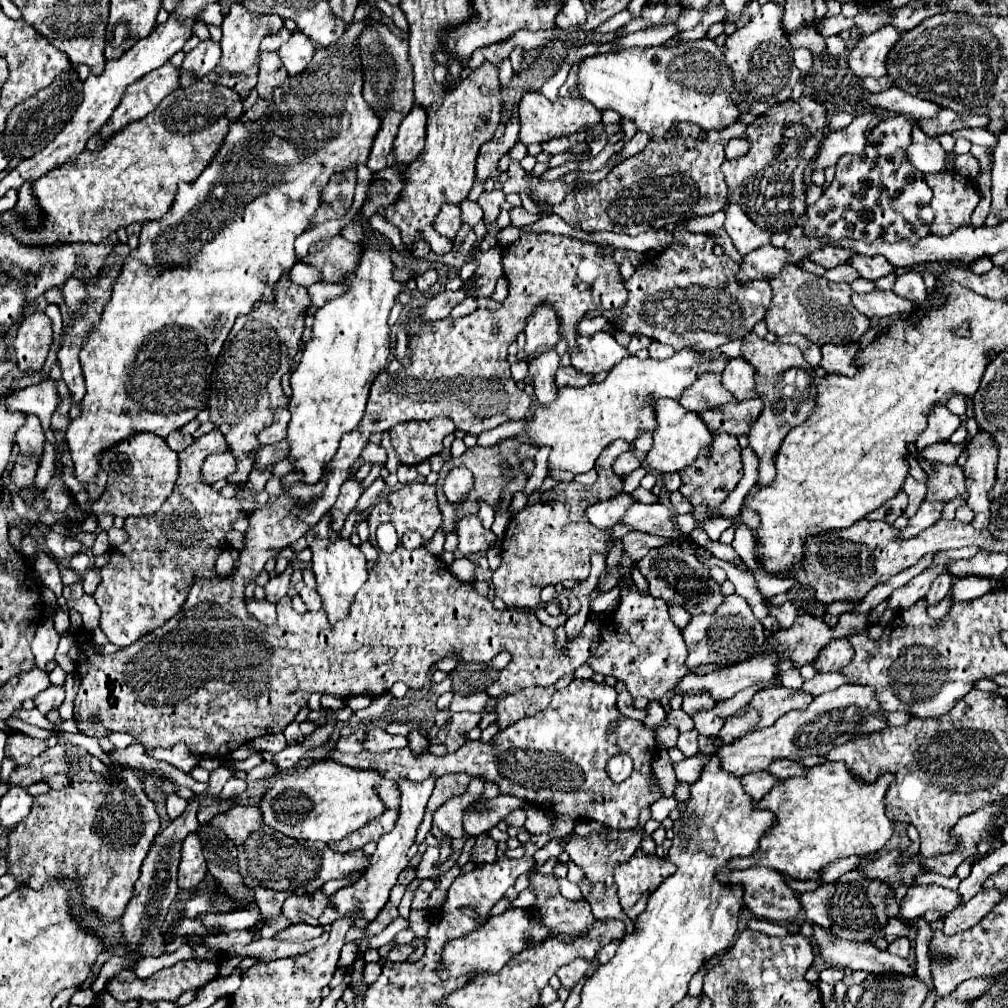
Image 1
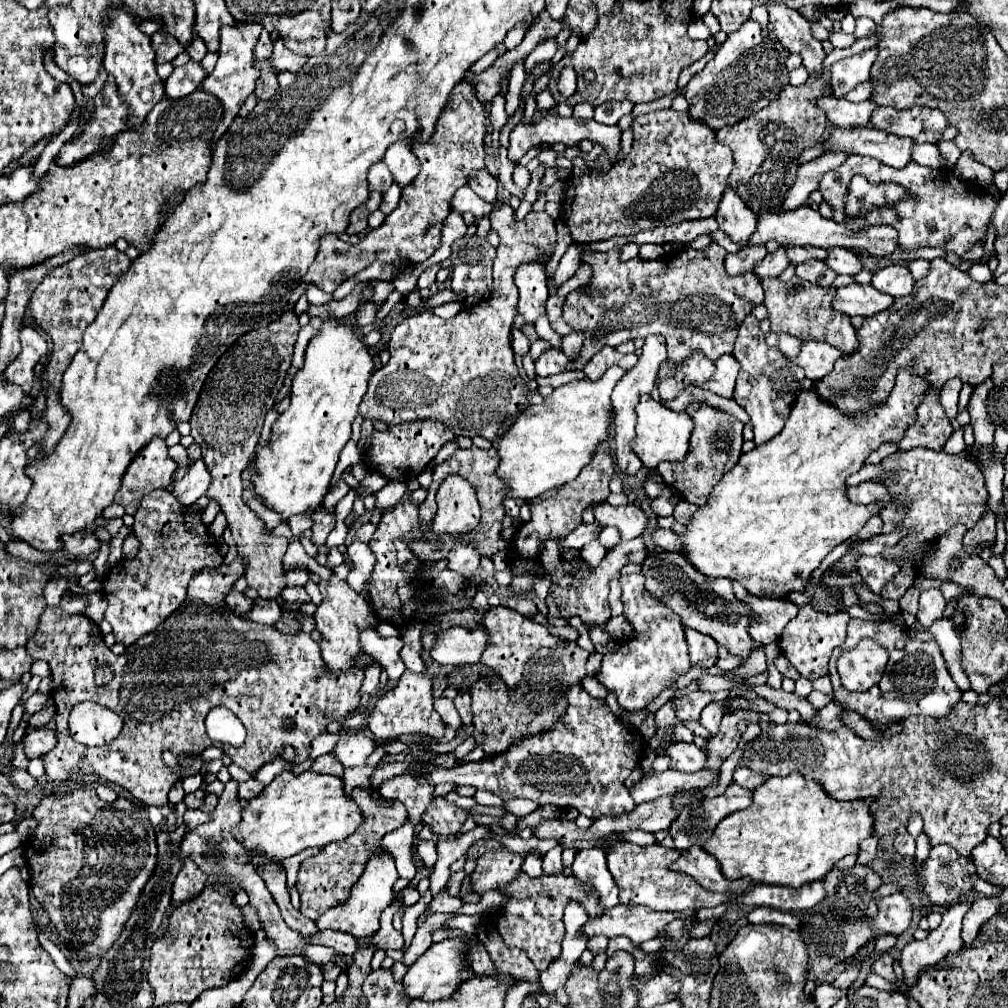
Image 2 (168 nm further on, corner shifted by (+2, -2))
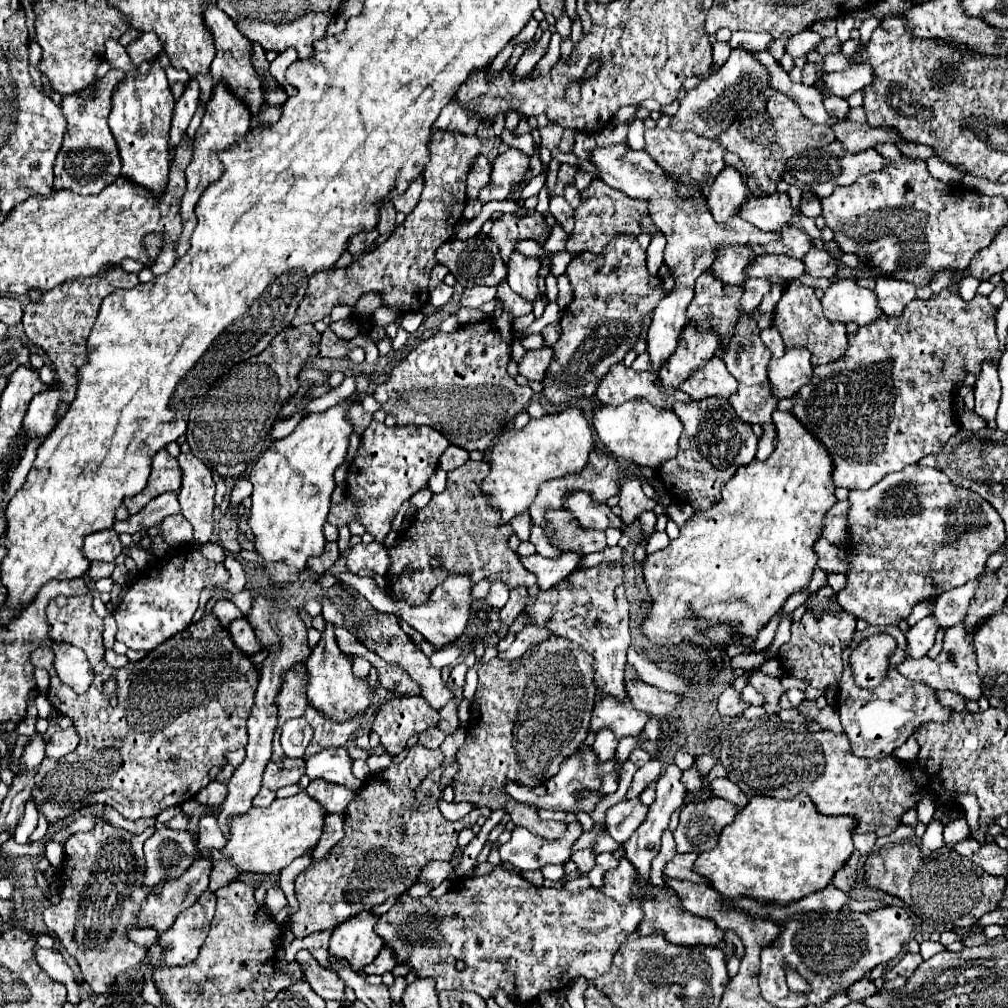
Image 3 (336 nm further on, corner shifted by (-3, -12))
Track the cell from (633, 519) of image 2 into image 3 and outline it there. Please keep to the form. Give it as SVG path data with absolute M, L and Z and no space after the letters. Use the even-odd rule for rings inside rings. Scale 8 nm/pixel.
M572 493L566 499L566 509L578 517L584 529L600 529L606 531L608 527L620 529L620 517L616 517L606 503L590 501L588 493Z

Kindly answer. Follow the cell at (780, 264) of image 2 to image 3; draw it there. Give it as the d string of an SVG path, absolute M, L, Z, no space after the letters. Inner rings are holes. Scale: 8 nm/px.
M746 279L744 281L744 295L740 299L742 313L752 313L754 307L762 301L762 297L772 289L770 279Z

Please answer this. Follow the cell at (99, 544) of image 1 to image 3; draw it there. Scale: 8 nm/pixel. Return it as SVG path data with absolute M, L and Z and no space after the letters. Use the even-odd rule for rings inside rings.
M176 491L162 493L162 495L154 497L154 501L150 501L150 505L146 505L146 509L142 509L142 513L130 515L126 521L116 521L114 531L132 535L136 531L140 531L140 527L152 527L152 525L160 523L164 517L176 515L176 513L180 513L178 493Z

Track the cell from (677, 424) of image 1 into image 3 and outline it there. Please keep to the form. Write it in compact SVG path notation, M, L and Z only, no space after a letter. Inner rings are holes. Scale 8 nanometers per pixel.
M632 399L618 407L604 405L604 407L596 409L594 411L594 429L614 457L622 457L640 467L658 471L658 465L676 457L678 439L682 435L684 425L674 415L672 409L658 409L658 407L652 407L646 399Z

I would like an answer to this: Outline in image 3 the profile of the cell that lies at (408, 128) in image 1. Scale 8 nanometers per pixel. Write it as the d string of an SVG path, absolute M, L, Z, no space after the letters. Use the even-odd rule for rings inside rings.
M420 175L420 177L416 177L416 179L408 185L408 189L406 189L402 195L398 195L396 191L390 191L390 199L392 199L392 203L394 203L394 207L396 207L398 211L410 213L410 211L414 209L414 205L418 203L420 195L422 195L422 189L424 189L424 177Z

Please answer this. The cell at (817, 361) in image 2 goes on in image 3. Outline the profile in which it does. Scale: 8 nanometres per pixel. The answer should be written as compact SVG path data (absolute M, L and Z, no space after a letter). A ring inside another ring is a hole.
M786 349L786 355L780 359L772 359L768 367L770 383L774 391L782 397L790 397L800 391L802 385L808 385L812 379L812 363L808 349Z

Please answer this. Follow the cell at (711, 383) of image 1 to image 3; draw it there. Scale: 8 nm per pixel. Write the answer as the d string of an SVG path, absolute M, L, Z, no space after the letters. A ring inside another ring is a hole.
M690 323L682 331L680 345L660 371L662 385L668 389L678 389L696 369L704 367L716 353L718 341L716 333L694 333Z

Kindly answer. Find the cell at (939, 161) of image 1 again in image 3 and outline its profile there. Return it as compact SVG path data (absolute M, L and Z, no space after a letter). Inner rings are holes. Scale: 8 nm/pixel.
M832 141L826 147L808 149L806 153L792 157L786 163L782 179L790 185L796 185L800 191L812 191L818 197L828 197L836 185L850 185L860 175L866 175L870 171L882 171L882 169L886 169L886 165L888 165L888 159L884 155L880 155L876 149L864 149L864 151L858 151L852 155L850 151L844 149L844 145L840 141Z

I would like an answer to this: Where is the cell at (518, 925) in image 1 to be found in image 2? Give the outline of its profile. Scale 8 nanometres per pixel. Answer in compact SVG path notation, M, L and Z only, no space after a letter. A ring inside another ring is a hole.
M447 939L441 943L433 943L431 949L421 955L405 973L403 977L403 987L405 993L411 999L423 999L423 1001L439 1001L445 997L451 997L453 991L457 989L459 975L465 967L465 959L467 959L467 941L463 939Z

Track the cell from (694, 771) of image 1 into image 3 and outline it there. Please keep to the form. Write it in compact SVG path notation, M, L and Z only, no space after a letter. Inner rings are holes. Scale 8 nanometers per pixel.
M640 799L620 801L606 811L606 831L618 843L624 843L646 821L646 815L648 807Z

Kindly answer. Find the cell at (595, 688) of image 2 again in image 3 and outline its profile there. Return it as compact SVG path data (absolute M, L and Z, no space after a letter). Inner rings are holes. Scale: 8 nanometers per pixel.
M608 727L600 729L596 735L596 741L594 741L594 751L598 753L598 757L602 757L602 761L614 757L616 747L618 747L618 737L612 733L612 729L608 729Z

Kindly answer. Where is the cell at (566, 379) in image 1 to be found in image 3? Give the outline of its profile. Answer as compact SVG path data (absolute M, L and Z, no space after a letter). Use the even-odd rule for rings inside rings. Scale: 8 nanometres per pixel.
M544 347L538 351L528 351L526 357L518 363L520 375L524 375L530 381L544 381L552 359L554 359L554 351L550 347Z

